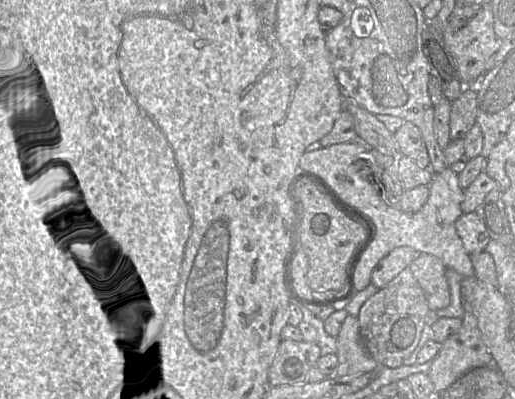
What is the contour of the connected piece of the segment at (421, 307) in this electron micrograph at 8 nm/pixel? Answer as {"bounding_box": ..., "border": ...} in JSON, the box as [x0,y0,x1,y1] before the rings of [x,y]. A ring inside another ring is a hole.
{"bounding_box":[357,268,428,370],"border":[[[409,268],[364,303],[357,316],[359,335],[366,353],[376,362],[378,370],[404,365],[405,359],[418,345],[428,312],[424,292]]]}

